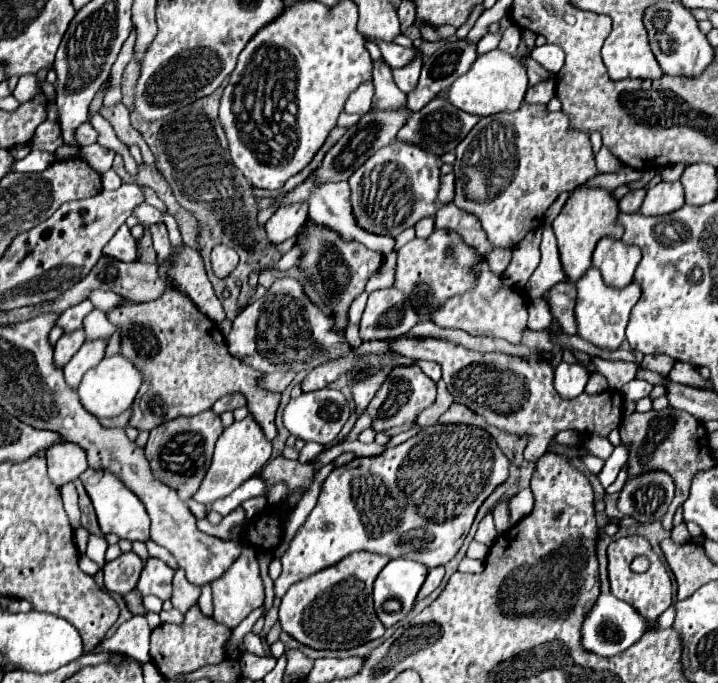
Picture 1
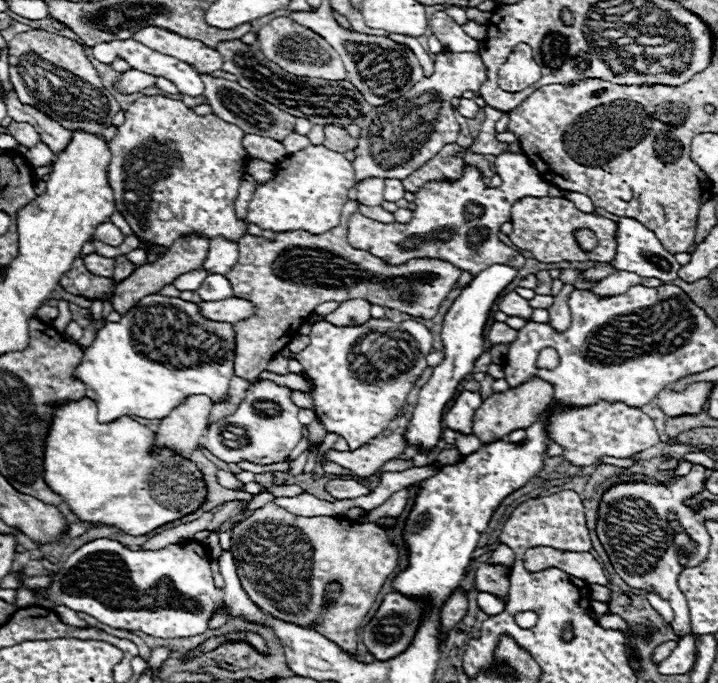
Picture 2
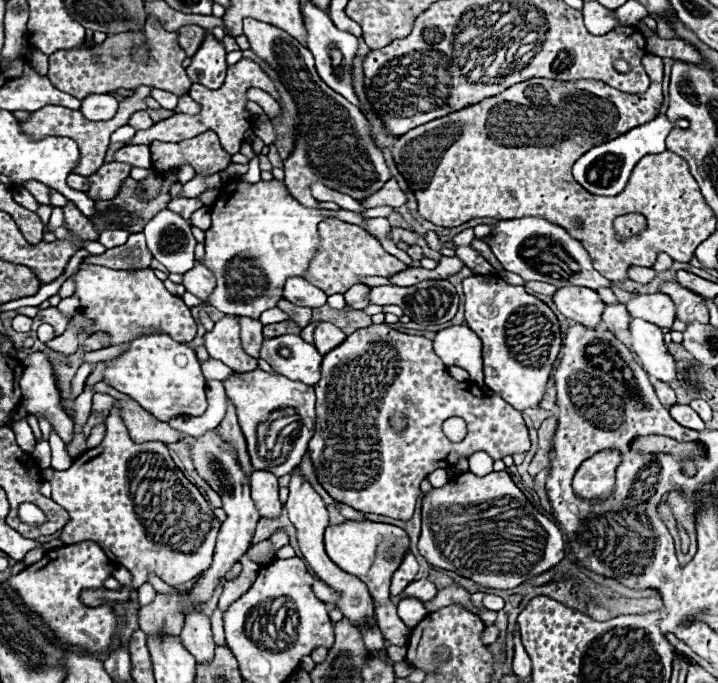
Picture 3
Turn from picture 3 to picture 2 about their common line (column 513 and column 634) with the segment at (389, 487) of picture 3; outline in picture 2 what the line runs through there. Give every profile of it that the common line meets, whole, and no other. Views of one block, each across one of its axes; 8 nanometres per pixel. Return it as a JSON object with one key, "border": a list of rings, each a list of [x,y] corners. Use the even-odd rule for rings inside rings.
{"border":[[[606,400],[580,408],[564,408],[556,404],[546,418],[546,434],[552,442],[564,448],[562,454],[564,460],[580,468],[594,464],[602,456],[630,458],[660,442],[654,420],[646,416],[640,408],[632,408],[624,402],[606,402]]]}

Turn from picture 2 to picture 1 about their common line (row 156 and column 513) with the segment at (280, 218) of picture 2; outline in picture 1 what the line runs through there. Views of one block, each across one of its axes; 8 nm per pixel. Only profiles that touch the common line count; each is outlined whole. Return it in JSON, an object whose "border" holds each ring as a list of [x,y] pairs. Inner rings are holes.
{"border":[[[480,260],[478,264],[474,264],[474,272],[478,276],[478,284],[470,292],[464,292],[464,296],[452,296],[450,300],[446,300],[446,304],[442,304],[442,308],[438,312],[430,312],[428,320],[432,320],[440,328],[464,330],[470,336],[504,338],[510,344],[520,344],[520,338],[522,338],[522,332],[526,330],[526,320],[528,320],[528,294],[526,294],[526,290],[522,290],[522,288],[514,290],[512,286],[504,286],[500,274],[494,274],[486,260]]]}

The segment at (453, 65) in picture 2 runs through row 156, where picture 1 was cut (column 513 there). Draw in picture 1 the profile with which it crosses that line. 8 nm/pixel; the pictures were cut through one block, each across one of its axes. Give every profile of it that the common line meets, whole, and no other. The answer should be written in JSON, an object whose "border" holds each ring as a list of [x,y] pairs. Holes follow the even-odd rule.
{"border":[[[388,338],[394,342],[394,350],[398,354],[434,360],[442,366],[442,380],[446,382],[454,402],[468,406],[476,414],[484,416],[488,424],[528,436],[528,446],[524,450],[524,460],[536,462],[548,448],[552,436],[562,430],[576,430],[580,434],[600,434],[608,436],[614,428],[620,426],[622,418],[622,396],[618,392],[602,392],[602,394],[582,394],[572,400],[564,400],[554,390],[554,368],[546,360],[508,356],[502,352],[474,352],[460,344],[436,340],[436,338]]]}

